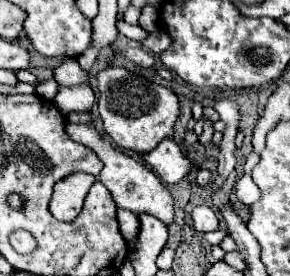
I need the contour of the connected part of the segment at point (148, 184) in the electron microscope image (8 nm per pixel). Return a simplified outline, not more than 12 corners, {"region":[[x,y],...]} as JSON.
{"region":[[120,155],[98,179],[118,207],[174,219],[172,197],[144,163]]}

